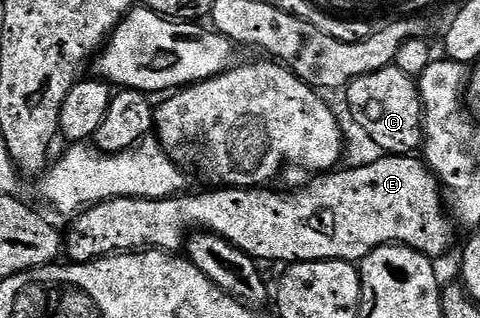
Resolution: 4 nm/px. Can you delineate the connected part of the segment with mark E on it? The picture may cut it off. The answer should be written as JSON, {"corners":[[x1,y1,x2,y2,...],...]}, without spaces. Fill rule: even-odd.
{"corners":[[380,155,377,161,368,161,365,165,354,166,353,169,344,168,340,167,335,171,321,172,319,175,313,176,316,178,309,185,304,183,288,191,292,193,275,193,272,187,253,187,250,189,212,187,209,193,185,192,183,195,160,197,158,199,150,199,149,197,111,197,108,201,87,206,87,208,71,218,72,226,69,227,68,233,66,229,62,237,62,249,66,254,67,260,72,263,96,261,99,257,111,257,113,253,139,253,145,249,160,249,164,253,179,254,185,248,185,242,188,238,197,231,212,233,214,236,220,236,222,239,228,240,230,244,233,244,239,251,245,252,246,255,252,257,257,263,264,263,264,261,284,261,283,263,295,263,298,261,350,261,359,263,363,261,366,255,370,255,375,249,383,245,405,245,422,255,439,259,451,247,452,240,456,237,455,231,457,232,457,230,454,228,451,216,446,212,446,201,442,196,442,186,433,175,432,170,424,164,419,156]]}

